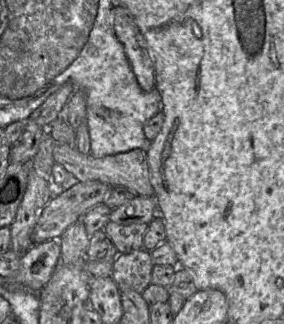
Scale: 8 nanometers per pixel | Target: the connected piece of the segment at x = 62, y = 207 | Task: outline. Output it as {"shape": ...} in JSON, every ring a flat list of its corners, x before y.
{"shape":[[97,181,78,182,53,196,39,214,31,235,33,244,58,240,69,226,81,220,91,208,103,204,112,187]]}

